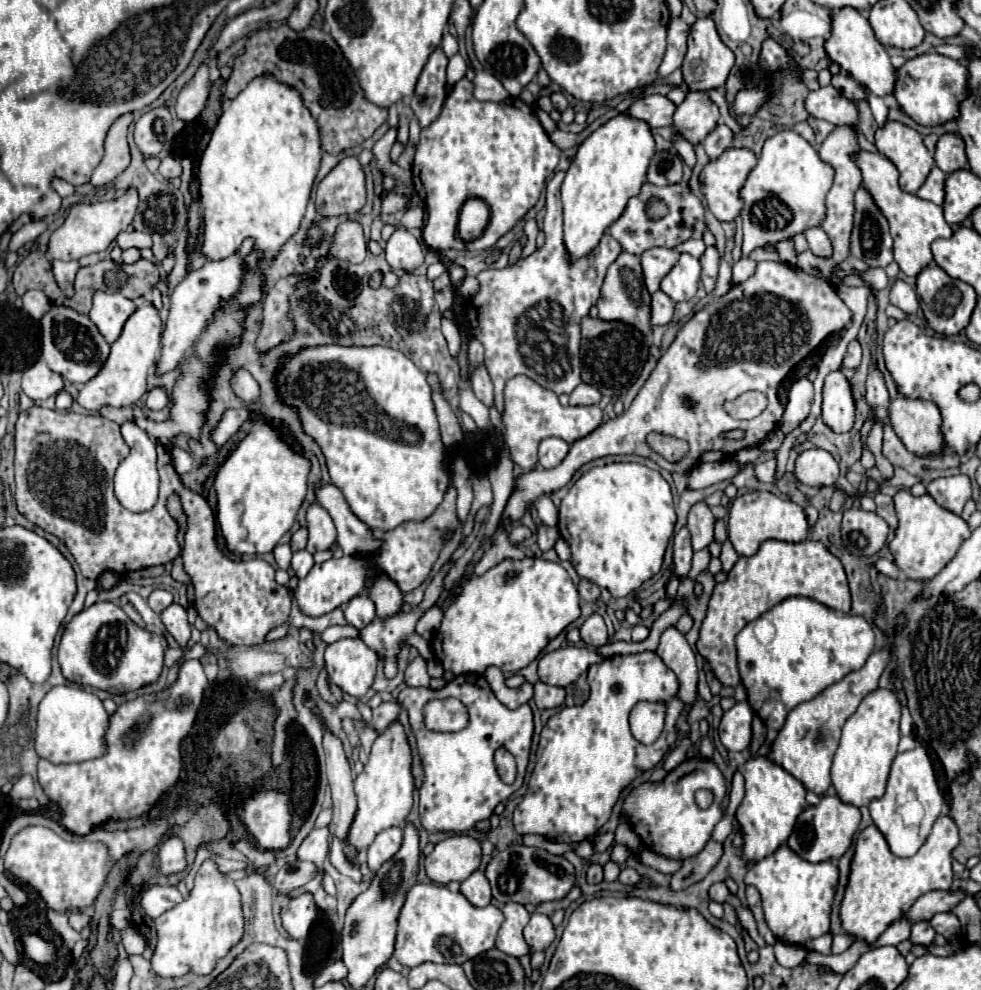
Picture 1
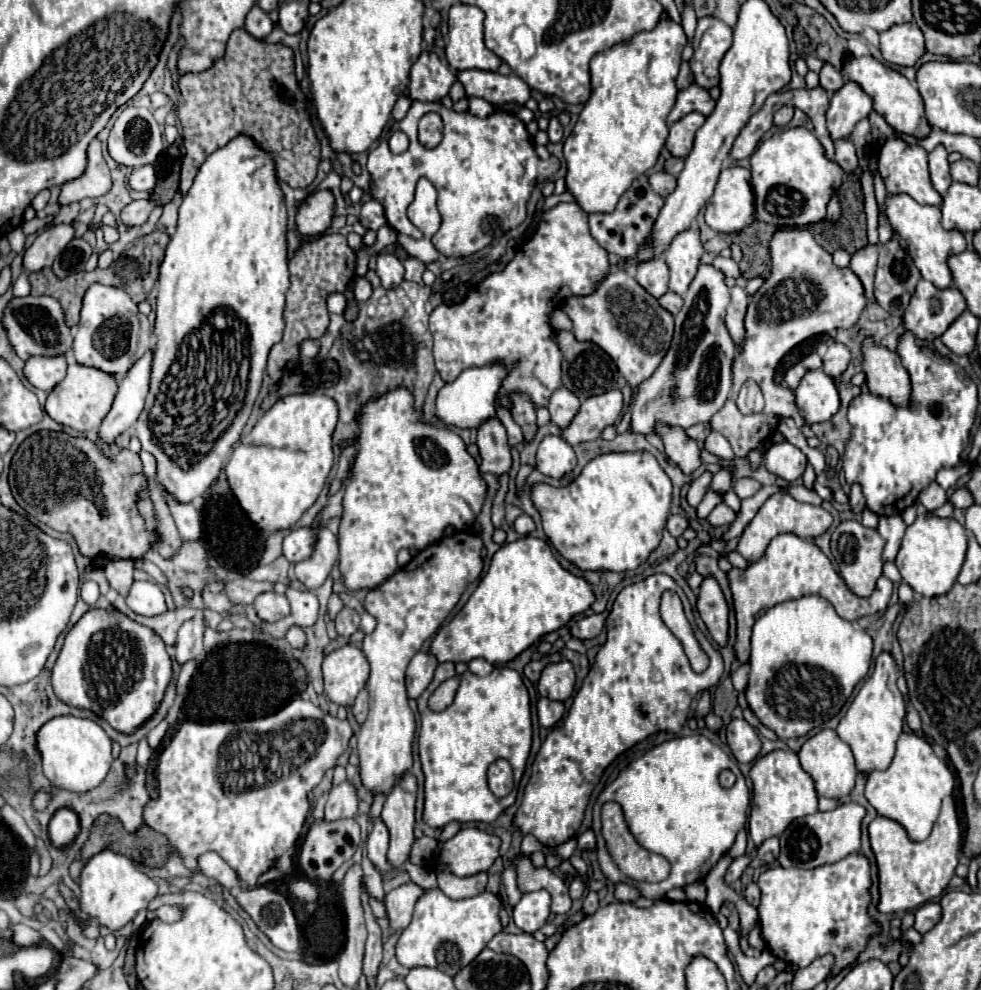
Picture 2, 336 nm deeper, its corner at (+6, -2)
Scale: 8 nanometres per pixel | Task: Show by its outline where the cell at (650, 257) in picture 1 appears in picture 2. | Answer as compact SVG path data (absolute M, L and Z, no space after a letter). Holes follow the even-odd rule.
M662 258L642 260L634 270L634 278L654 298L660 298L668 292L668 266Z

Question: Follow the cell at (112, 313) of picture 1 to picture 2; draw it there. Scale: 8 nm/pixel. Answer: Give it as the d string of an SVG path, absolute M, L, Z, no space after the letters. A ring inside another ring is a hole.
M92 284L86 290L80 328L74 336L74 356L80 364L110 372L120 380L128 368L150 348L150 338L142 336L138 306L122 288Z

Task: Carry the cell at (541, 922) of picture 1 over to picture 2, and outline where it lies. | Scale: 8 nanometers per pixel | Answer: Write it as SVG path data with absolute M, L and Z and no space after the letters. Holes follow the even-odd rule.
M546 890L524 894L514 906L514 922L526 934L540 930L550 916L550 894Z

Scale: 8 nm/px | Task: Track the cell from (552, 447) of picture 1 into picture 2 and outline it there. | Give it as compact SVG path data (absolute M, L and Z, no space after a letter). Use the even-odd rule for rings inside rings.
M546 436L536 454L536 468L552 478L562 478L576 466L576 454L560 436Z

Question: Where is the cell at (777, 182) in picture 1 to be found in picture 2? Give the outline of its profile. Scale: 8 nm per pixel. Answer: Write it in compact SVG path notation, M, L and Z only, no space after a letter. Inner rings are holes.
M788 128L758 144L750 156L756 218L776 228L804 228L822 222L832 188L842 182L844 172L830 162L816 136L806 128Z

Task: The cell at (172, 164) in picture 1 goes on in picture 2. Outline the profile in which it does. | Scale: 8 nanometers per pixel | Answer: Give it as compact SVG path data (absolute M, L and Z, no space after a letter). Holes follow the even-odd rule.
M140 166L130 176L130 188L134 190L148 190L152 192L156 186L156 170L154 166Z

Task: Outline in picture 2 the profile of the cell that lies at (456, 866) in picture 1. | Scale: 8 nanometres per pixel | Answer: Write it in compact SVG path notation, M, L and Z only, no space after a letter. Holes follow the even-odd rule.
M462 828L450 840L440 842L438 868L454 876L474 876L486 872L498 858L500 840L478 828Z

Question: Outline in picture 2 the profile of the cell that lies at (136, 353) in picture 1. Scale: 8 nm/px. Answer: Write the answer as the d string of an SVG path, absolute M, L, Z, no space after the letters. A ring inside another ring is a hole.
M68 356L68 374L48 394L44 410L52 420L56 420L56 422L60 422L64 426L70 426L74 430L86 432L86 430L94 430L94 428L98 428L102 424L102 420L106 418L106 414L112 408L116 392L118 392L118 382L116 382L116 378L112 374L102 372L98 368L78 364L72 356Z

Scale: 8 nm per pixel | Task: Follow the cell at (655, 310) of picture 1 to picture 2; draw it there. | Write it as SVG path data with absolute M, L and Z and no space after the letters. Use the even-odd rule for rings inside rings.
M666 292L662 298L658 298L658 302L660 302L660 306L662 308L666 308L670 314L678 314L680 312L680 308L682 308L682 298L678 296L678 294L674 294L674 292Z

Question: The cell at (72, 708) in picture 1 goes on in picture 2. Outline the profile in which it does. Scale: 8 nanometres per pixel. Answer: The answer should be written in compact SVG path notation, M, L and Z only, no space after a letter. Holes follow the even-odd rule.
M56 716L36 732L36 750L42 758L44 776L54 786L70 792L88 792L106 778L114 760L110 742L112 740L102 730L102 726L90 718L76 716Z

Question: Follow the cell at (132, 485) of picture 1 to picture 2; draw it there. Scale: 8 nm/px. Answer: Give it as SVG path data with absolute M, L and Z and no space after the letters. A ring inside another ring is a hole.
M162 488L162 498L166 500L168 508L170 508L170 514L174 516L176 520L176 526L180 528L180 536L186 538L186 540L194 540L194 538L200 538L200 516L198 516L198 510L194 508L194 504L182 504L178 502L168 490Z

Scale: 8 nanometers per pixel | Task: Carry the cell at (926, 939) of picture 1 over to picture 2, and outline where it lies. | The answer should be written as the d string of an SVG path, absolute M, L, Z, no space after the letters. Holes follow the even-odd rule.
M928 902L928 904L922 904L916 912L916 922L914 922L914 930L918 930L920 934L926 934L938 920L940 920L940 908L938 908L938 902Z

